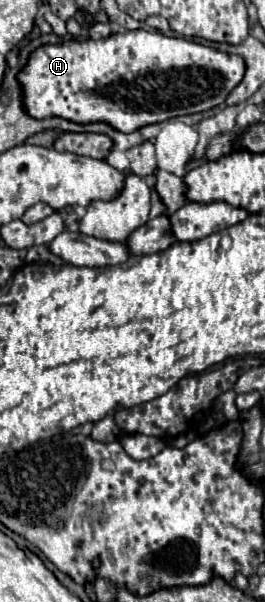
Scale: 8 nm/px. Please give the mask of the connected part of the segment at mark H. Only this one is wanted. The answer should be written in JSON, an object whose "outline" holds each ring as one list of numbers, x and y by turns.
{"outline":[[142,28,138,30,128,30,128,32,116,32,116,34,110,34,102,40,84,40,84,42,78,42,78,40,64,40,64,42,58,42,58,44,44,44,44,46,38,46,34,52,30,52,26,64,22,66,22,70,16,74,16,80,20,82,20,88,22,88,22,106,24,106,24,112,30,116,30,118,52,118,52,116,58,116,58,118,64,118,64,120,70,120,70,122,76,122,76,124,90,124,90,122,104,122,104,124,110,124,114,130,122,132,122,134,130,134,130,132,136,132,138,128,144,128,148,124,158,124,158,122,164,122,164,120,170,120,170,118,176,118,176,116,184,116,184,114,196,114,196,112,204,112,204,110,210,110,218,104,222,104,226,100,226,96,232,92,232,88,236,88,240,84,244,76,244,60,240,56,234,56,234,54,226,54,226,52,218,52,210,46,202,46,202,44,196,44,196,42,188,42,184,38,174,38,174,36,164,36,160,32,146,32]]}

